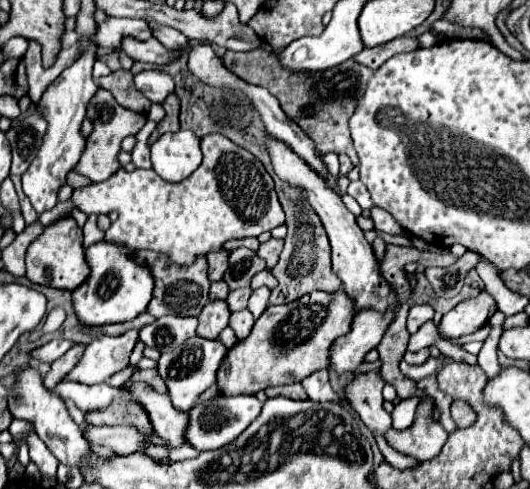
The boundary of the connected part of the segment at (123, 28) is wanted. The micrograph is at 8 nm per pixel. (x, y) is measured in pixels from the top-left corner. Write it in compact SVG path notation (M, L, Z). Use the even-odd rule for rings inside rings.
M107 18L105 22L99 24L95 42L99 48L115 48L119 50L119 42L123 36L133 36L137 40L147 40L153 36L153 30L141 22L141 20L131 20L131 18Z

